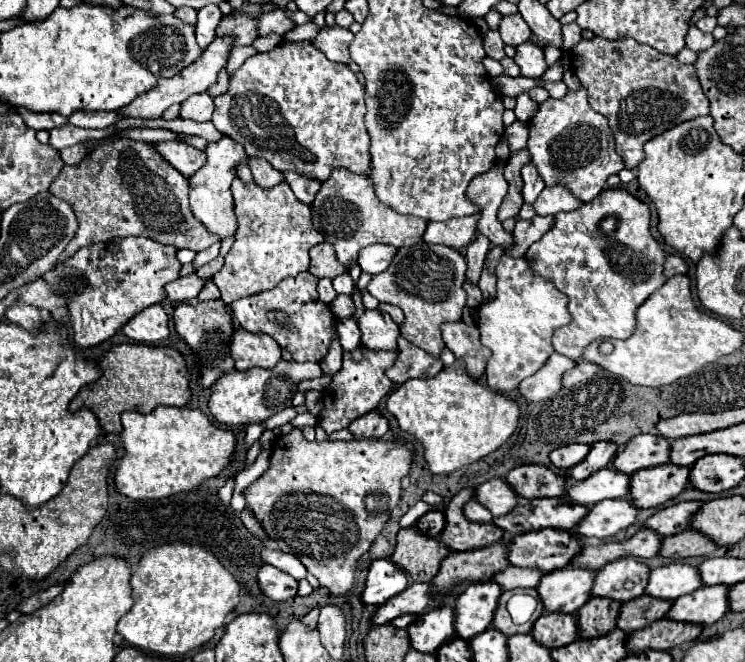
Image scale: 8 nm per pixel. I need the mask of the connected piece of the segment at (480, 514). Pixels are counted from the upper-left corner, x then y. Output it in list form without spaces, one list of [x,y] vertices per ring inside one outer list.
[[[476,500],[466,502],[462,512],[470,522],[478,522],[478,524],[490,524],[492,522],[492,514],[482,504],[478,504]]]

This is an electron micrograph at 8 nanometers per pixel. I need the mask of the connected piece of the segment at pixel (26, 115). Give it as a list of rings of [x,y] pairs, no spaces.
[[[16,108],[16,112],[22,116],[26,126],[30,126],[34,130],[52,130],[52,128],[68,122],[66,118],[62,118],[62,114],[34,114],[30,110],[18,110],[18,108]]]

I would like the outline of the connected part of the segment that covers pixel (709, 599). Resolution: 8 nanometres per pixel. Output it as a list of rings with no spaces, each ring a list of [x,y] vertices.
[[[700,586],[696,592],[690,592],[672,602],[672,610],[668,610],[668,618],[674,622],[688,622],[696,626],[710,626],[720,620],[728,612],[728,586]]]

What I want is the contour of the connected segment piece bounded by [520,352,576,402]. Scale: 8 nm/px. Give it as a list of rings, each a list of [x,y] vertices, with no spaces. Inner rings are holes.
[[[558,352],[530,378],[520,382],[520,394],[528,402],[542,402],[552,398],[562,388],[562,374],[576,366],[576,360],[570,360]]]

